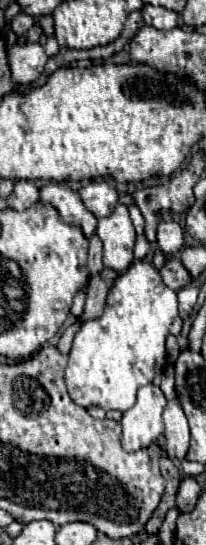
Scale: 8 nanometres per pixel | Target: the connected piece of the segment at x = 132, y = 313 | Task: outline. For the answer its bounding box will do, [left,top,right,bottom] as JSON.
[65,261,177,411]

